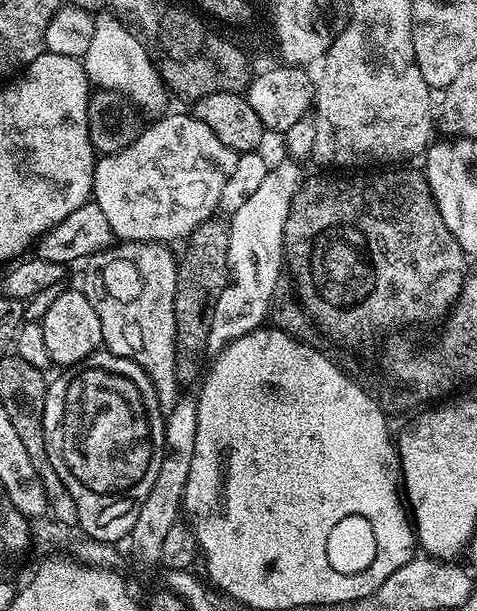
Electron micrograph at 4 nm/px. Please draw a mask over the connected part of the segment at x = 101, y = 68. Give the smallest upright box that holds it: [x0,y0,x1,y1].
[82,17,168,112]

